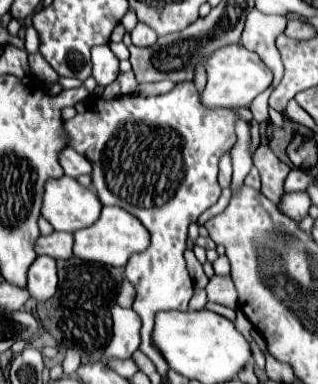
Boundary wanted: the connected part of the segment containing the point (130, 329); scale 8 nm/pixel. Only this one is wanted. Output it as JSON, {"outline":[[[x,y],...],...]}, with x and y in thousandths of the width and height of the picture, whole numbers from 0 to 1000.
{"outline":[[[368,789],[349,799],[349,831],[355,831],[355,878],[324,919],[324,940],[368,930],[368,935],[406,935],[418,914],[437,904],[437,857],[443,831],[418,805],[387,805]]]}

